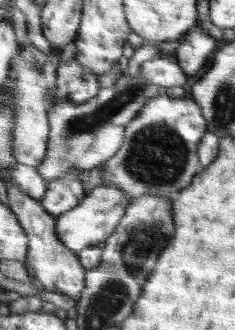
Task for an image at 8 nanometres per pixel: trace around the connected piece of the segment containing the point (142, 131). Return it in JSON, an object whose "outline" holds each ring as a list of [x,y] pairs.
{"outline":[[[167,94],[157,95],[155,98],[149,99],[147,104],[141,108],[140,115],[131,124],[128,124],[125,131],[125,142],[120,151],[102,164],[103,183],[117,185],[131,202],[146,194],[149,196],[177,194],[178,191],[183,191],[185,186],[189,186],[192,180],[203,171],[199,166],[197,148],[206,132],[207,123],[201,113],[201,106],[192,96],[186,94],[182,98],[171,98]]]}

